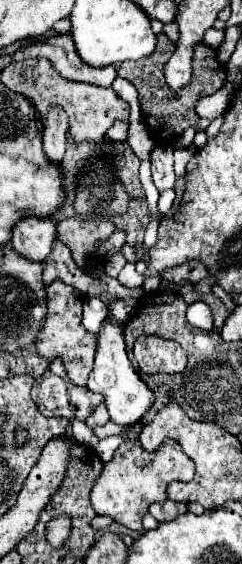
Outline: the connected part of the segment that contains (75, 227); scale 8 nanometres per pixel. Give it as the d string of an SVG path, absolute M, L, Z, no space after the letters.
M72 217L58 223L56 231L58 239L70 247L78 267L84 267L88 261L96 259L96 241L110 237L116 227L112 221L82 221L80 217Z

